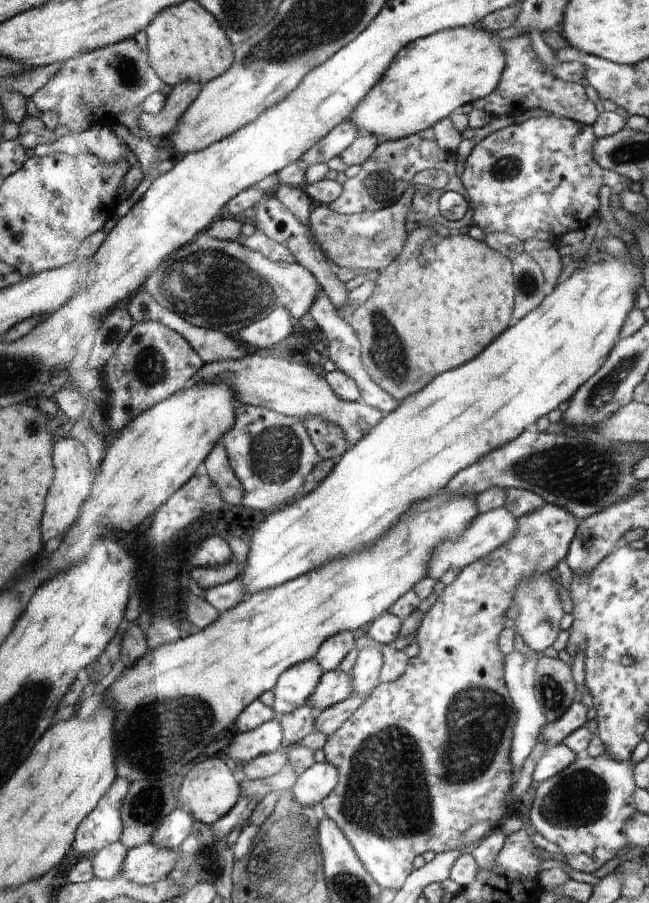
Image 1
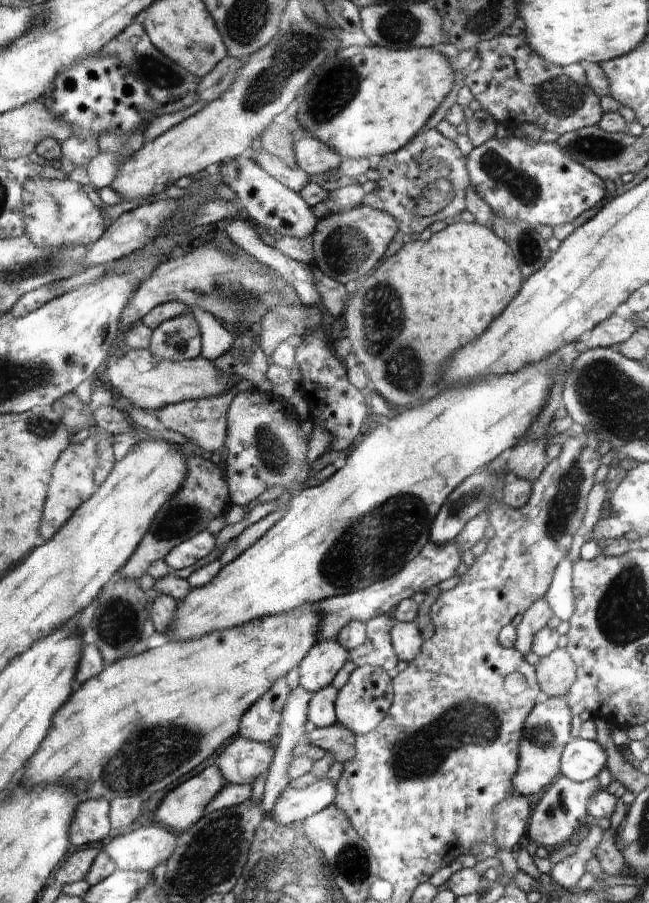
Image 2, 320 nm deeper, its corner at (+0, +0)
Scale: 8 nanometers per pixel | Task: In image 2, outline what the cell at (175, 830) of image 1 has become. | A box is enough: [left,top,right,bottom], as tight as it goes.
[104,826,176,873]

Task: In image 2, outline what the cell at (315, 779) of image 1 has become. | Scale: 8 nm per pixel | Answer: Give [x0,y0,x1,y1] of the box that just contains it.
[271,778,336,825]

